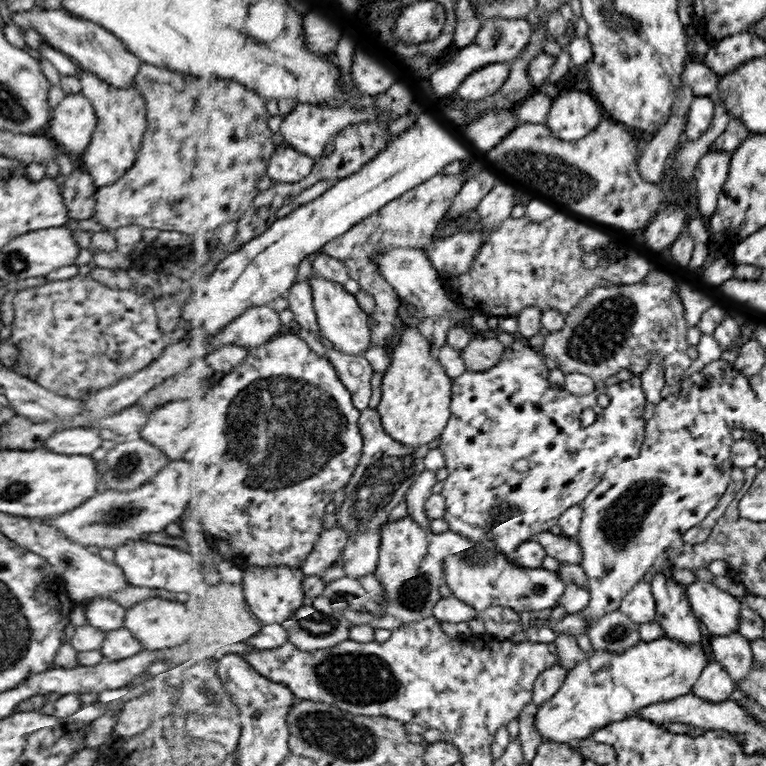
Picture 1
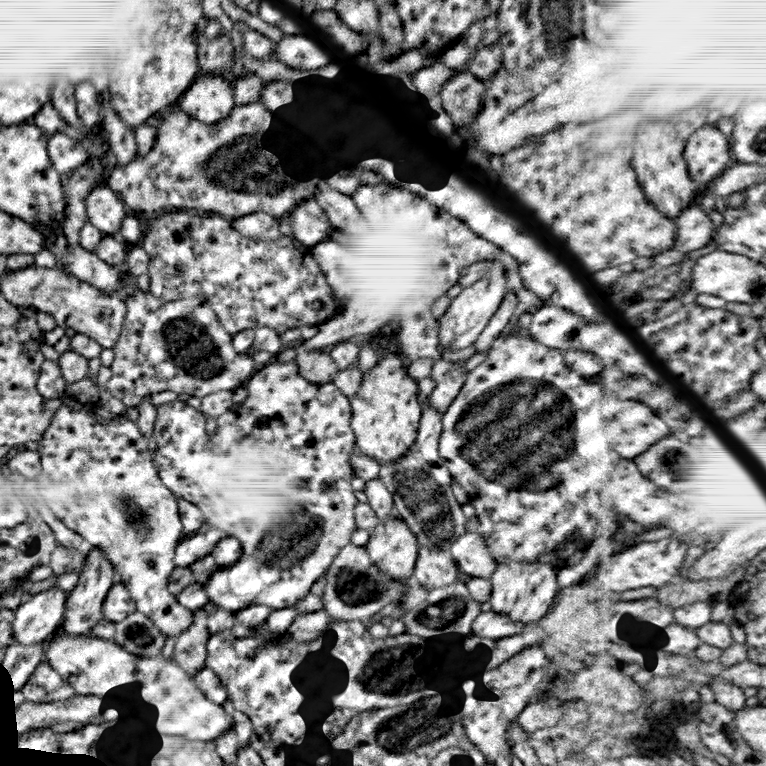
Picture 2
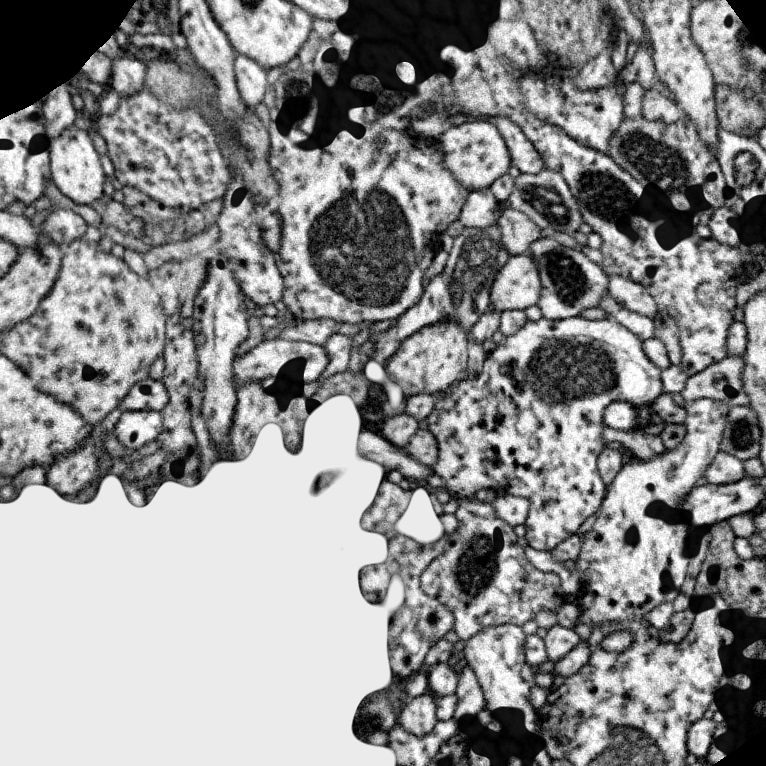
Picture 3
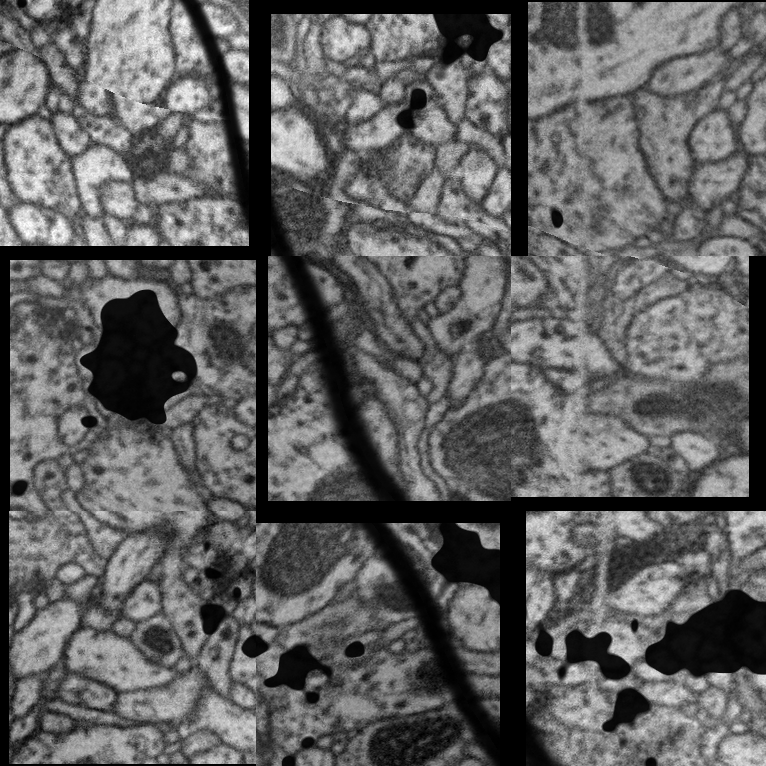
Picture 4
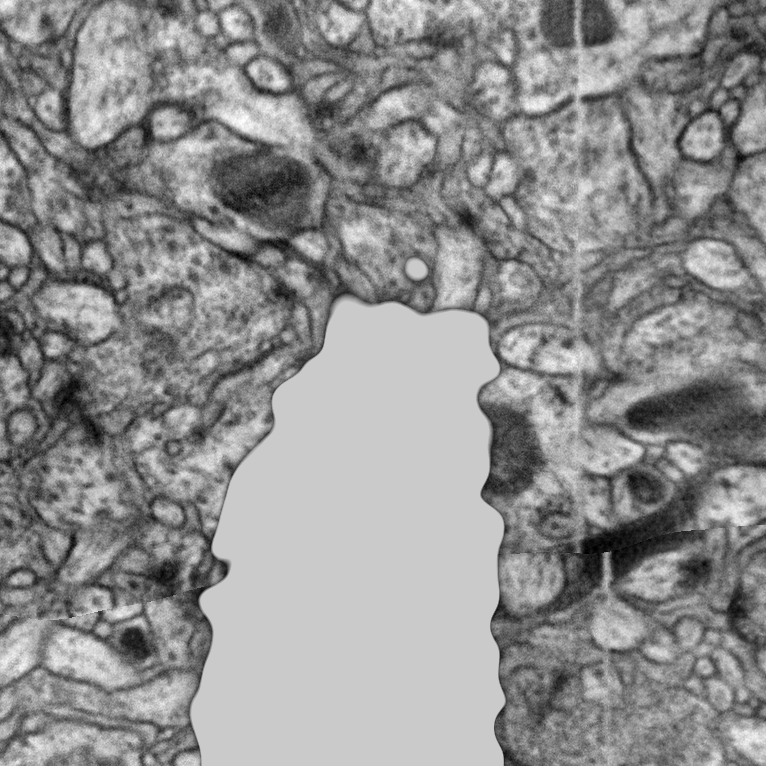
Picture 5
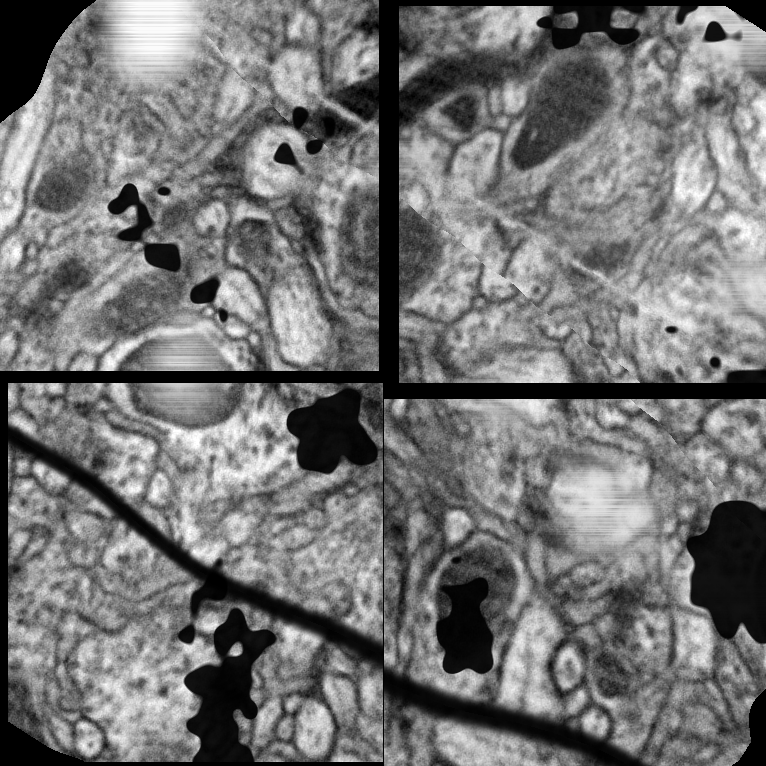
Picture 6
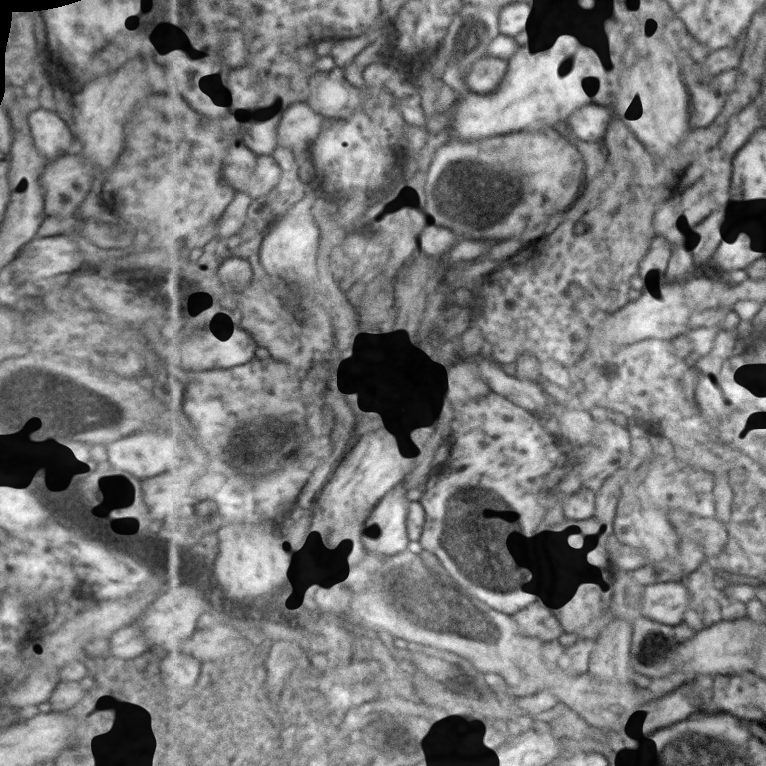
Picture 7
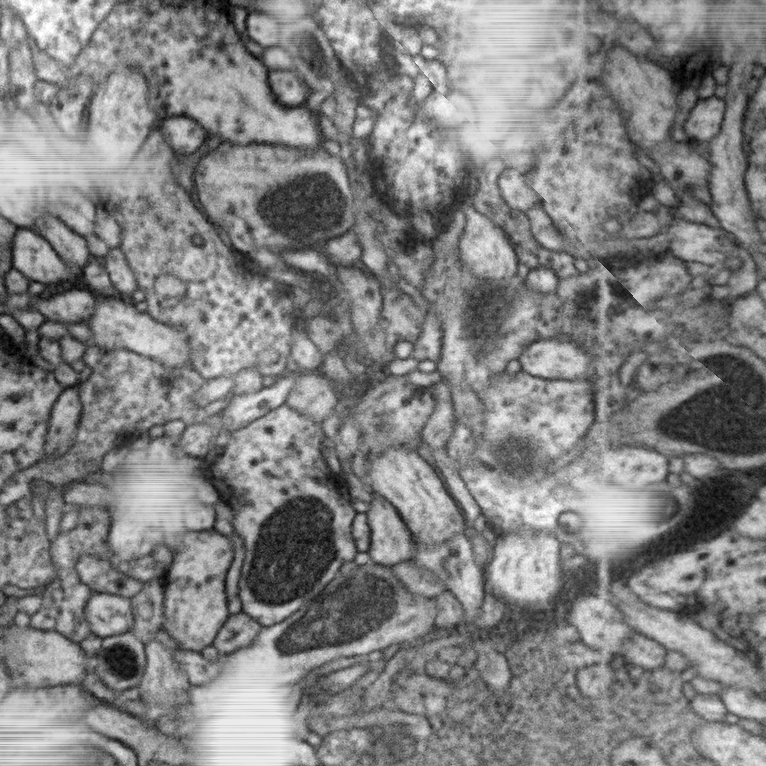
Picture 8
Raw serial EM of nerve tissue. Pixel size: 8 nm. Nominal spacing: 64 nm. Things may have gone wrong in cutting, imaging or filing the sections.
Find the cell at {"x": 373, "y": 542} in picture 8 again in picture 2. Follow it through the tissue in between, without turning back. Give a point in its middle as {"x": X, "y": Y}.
{"x": 392, "y": 547}

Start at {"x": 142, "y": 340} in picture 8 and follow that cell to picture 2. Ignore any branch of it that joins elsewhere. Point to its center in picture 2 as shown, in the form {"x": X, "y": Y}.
{"x": 78, "y": 305}

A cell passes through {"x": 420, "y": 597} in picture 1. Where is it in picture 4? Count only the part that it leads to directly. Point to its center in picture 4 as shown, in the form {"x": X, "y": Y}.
{"x": 397, "y": 595}

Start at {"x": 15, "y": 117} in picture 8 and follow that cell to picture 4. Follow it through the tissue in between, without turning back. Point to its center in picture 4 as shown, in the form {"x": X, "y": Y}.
{"x": 72, "y": 137}

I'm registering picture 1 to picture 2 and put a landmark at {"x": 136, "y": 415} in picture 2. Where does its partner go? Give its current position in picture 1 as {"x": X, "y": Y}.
{"x": 664, "y": 392}

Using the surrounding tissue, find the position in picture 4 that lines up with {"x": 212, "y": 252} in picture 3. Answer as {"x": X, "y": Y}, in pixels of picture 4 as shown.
{"x": 579, "y": 317}

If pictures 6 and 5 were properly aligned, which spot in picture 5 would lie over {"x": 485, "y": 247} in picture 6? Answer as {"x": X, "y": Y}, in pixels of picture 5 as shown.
{"x": 542, "y": 400}

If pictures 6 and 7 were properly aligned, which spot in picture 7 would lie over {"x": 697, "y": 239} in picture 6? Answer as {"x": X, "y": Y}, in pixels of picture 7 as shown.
{"x": 89, "y": 224}

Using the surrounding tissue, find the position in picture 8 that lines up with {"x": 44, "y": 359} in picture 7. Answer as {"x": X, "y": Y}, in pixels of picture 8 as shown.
{"x": 710, "y": 347}

